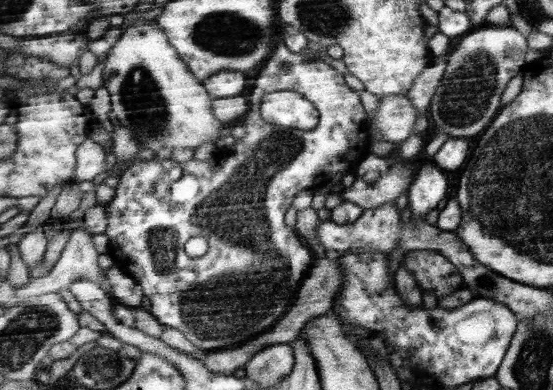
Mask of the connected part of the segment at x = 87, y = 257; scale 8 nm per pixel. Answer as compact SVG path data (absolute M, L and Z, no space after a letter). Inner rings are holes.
M80 220L76 223L78 230L72 231L65 248L61 253L61 257L57 260L56 264L50 268L49 274L43 278L31 278L28 283L16 290L16 296L27 299L33 296L41 296L42 294L57 293L61 288L70 288L70 286L80 278L90 280L95 284L101 286L102 282L108 281L105 275L102 275L102 268L97 263L100 253L93 244L92 236L87 232L85 223ZM82 226L82 227L80 227ZM82 228L82 230L81 230Z

